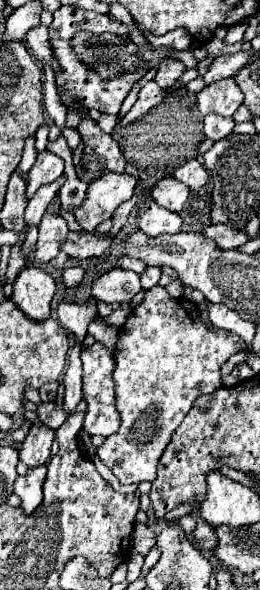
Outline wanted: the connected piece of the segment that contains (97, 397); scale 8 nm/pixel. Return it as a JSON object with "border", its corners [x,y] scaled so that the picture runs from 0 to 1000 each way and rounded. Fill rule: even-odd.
{"border":[[[358,583],[358,586],[327,590],[327,597],[312,600],[312,610],[319,610],[319,675],[342,685],[335,705],[319,714],[319,729],[342,739],[365,739],[365,736],[427,739],[465,719],[465,708],[458,708],[458,698],[442,688],[442,651],[427,641],[427,631],[442,627],[435,597],[412,593],[396,583]]]}

